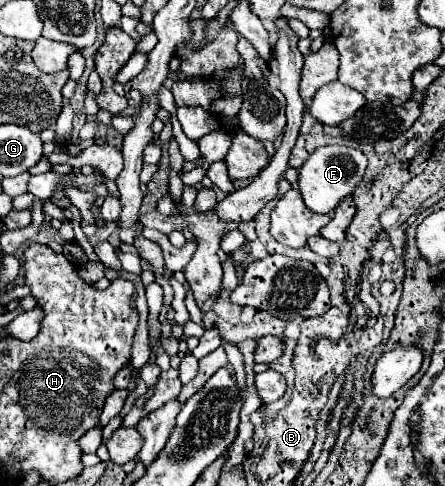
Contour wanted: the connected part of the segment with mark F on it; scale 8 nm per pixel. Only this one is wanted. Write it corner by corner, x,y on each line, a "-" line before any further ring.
340,145
318,147
298,169
298,187
306,207
314,213
332,213
336,203
340,203
340,199
348,197
356,189
356,185
364,175
366,165
368,165
368,159
358,149
340,147

